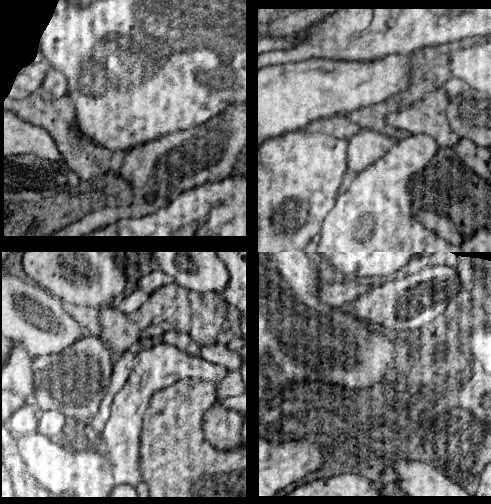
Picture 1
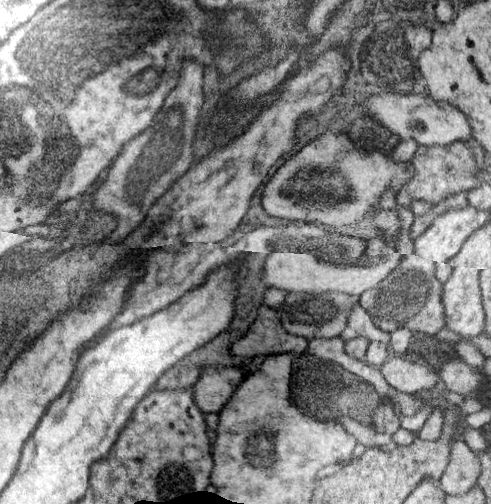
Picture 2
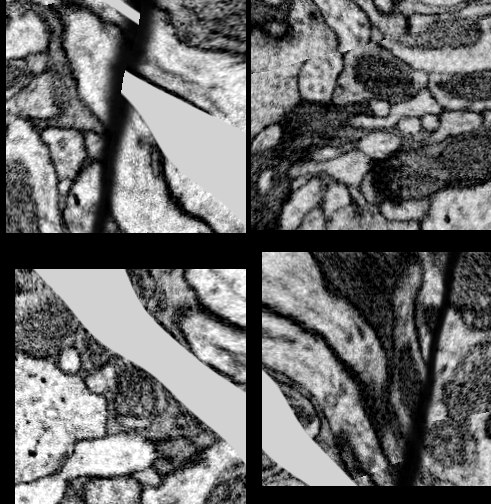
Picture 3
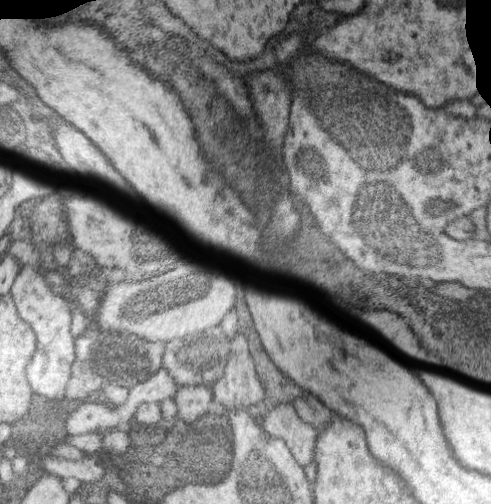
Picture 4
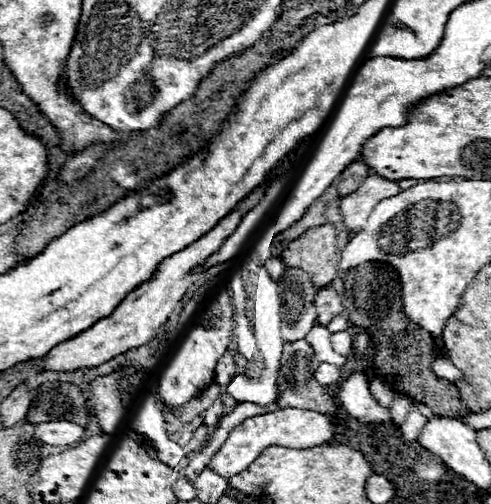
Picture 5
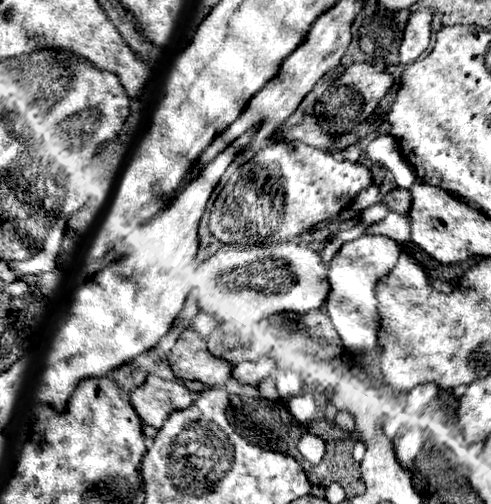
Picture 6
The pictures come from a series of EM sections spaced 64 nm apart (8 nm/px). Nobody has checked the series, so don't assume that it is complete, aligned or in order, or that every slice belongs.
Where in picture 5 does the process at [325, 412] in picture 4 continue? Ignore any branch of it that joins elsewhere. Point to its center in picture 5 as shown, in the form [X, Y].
[354, 174]

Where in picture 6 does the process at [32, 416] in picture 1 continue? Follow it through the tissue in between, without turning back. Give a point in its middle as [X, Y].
[289, 385]

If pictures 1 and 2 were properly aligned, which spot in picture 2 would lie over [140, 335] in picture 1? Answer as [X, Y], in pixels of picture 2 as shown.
[413, 218]

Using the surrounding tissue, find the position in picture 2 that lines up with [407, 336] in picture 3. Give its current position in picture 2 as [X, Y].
[178, 100]

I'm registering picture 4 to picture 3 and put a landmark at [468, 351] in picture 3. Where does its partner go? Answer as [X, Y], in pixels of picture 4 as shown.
[362, 186]

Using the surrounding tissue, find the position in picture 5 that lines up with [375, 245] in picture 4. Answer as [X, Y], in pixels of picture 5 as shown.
[219, 39]

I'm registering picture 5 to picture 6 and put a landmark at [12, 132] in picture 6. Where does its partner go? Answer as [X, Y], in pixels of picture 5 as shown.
[136, 9]

